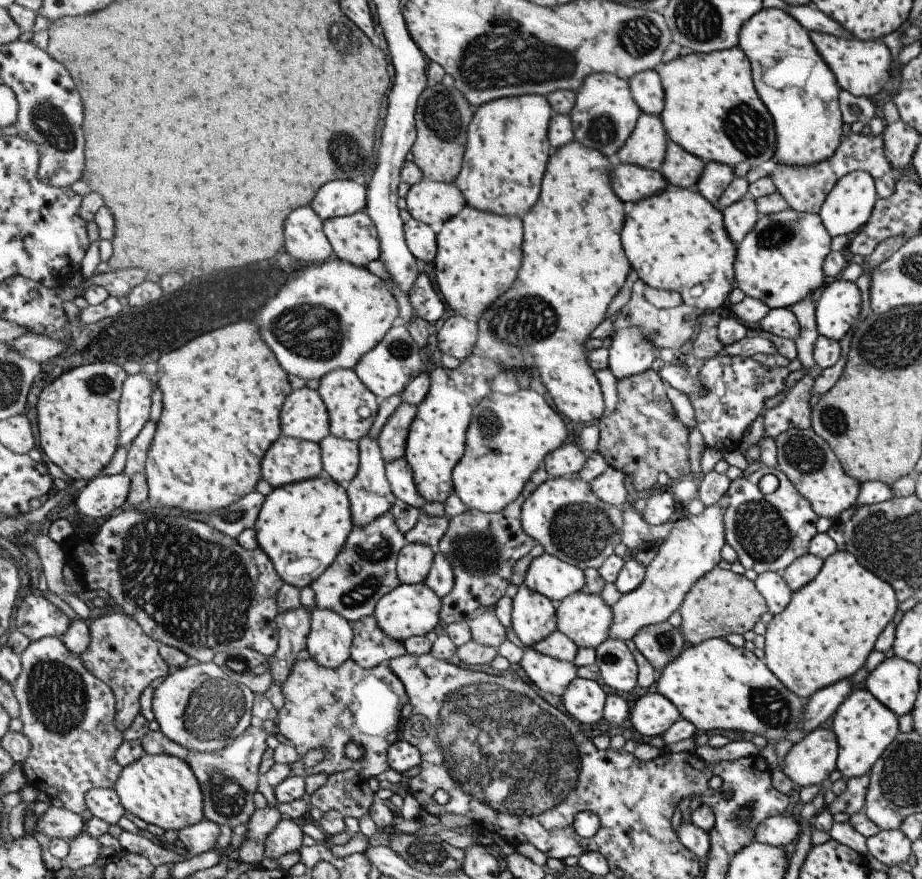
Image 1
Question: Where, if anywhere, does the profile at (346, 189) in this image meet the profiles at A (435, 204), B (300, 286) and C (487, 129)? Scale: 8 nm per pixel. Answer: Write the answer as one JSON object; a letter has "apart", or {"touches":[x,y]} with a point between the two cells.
{"A":"apart","B":"apart","C":"apart"}

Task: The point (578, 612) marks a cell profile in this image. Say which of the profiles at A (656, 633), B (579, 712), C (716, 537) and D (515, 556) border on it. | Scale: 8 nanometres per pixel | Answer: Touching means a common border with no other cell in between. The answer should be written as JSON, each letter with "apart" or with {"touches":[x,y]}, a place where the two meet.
{"A":"apart","B":"apart","C":{"touches":[612,622]},"D":"apart"}

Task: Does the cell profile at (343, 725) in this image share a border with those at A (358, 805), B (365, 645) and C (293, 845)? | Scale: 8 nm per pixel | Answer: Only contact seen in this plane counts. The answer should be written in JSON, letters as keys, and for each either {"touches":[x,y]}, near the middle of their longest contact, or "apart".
{"A":{"touches":[351,769]},"B":{"touches":[367,668]},"C":"apart"}

